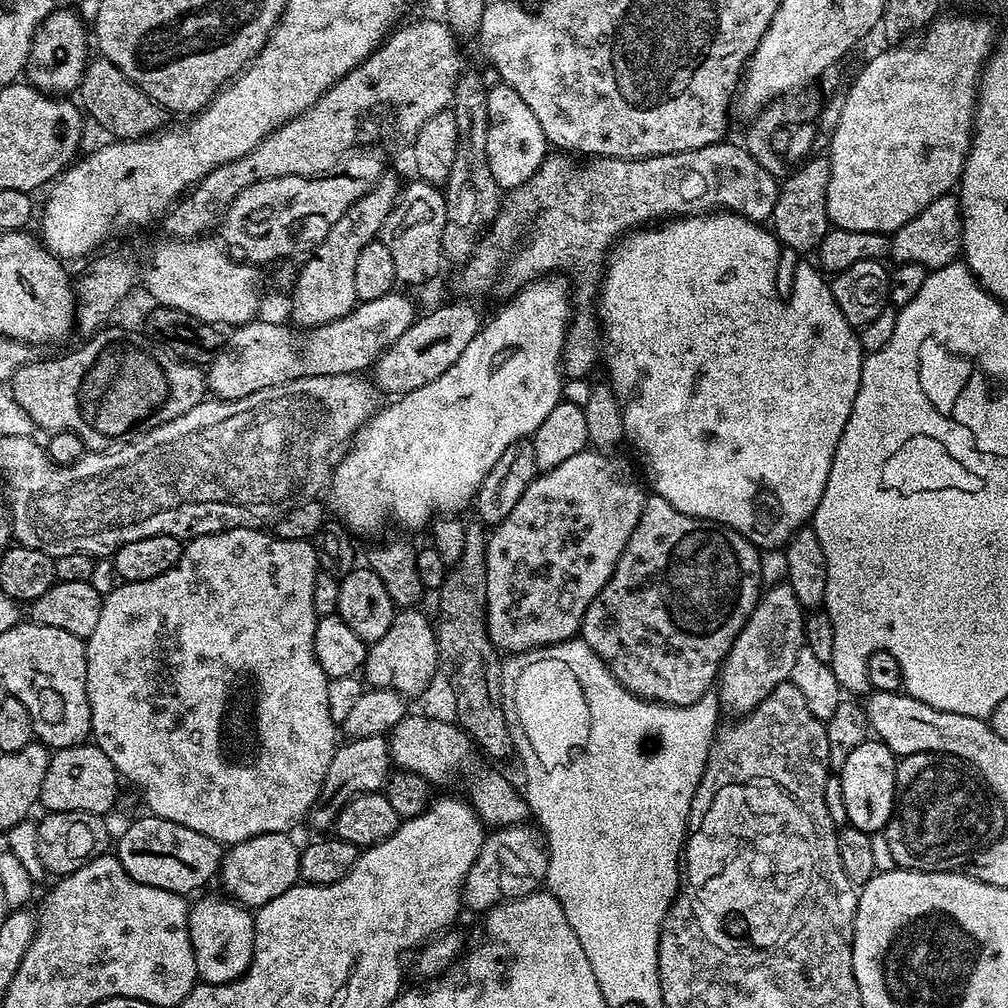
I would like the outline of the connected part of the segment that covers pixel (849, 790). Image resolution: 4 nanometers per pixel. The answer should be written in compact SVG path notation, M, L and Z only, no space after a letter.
M867 738L860 746L854 747L845 765L840 768L838 775L842 782L842 799L846 801L846 818L851 827L869 834L883 833L884 827L890 822L892 811L896 805L896 765L897 756L888 749L881 740Z

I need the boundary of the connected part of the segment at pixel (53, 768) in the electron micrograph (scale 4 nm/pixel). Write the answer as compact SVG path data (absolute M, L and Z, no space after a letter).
M85 742L58 748L48 757L40 804L46 806L48 812L89 812L91 808L100 808L108 814L116 804L116 780L118 773L114 762L102 754L96 743Z

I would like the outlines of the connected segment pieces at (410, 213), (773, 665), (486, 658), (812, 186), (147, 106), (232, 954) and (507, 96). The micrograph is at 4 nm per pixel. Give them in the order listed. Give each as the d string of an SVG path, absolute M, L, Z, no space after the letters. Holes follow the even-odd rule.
M413 179L413 184L405 183L400 189L400 199L396 208L386 218L382 239L390 258L394 258L397 281L403 284L424 284L440 272L444 260L442 250L442 230L446 226L446 202L444 193L435 184Z
M786 582L765 591L756 609L742 626L724 660L718 677L718 699L732 714L752 712L780 684L789 683L791 670L800 648L805 647L804 618L806 609Z
M479 523L467 525L466 546L462 558L447 569L438 589L440 601L434 612L436 645L440 651L440 668L448 675L452 700L456 703L459 727L468 733L473 745L496 760L504 760L514 752L510 726L504 713L502 656L488 636L486 606L486 532ZM480 528L481 529L480 529ZM460 719L460 720L459 720Z
M816 154L803 161L797 170L789 171L779 185L777 202L770 219L770 228L785 249L808 252L819 249L822 238L828 233L828 187L830 186L830 162L827 155Z
M89 59L88 65L84 67L84 77L80 79L79 96L83 111L90 120L92 115L93 122L98 127L105 128L110 134L109 137L118 140L137 140L143 136L159 133L165 127L165 109L155 104L140 87L126 78L126 74L122 74L122 70L118 70L118 66L114 66L114 62L109 60Z
M201 895L201 900L197 904L193 903L188 910L188 929L194 950L196 975L206 984L228 984L243 976L252 964L253 913L227 895L219 895Z
M503 82L488 88L486 110L486 158L490 158L490 174L494 174L494 182L498 182L501 190L522 186L539 170L550 152L546 134L542 134L542 125L538 123L538 118L534 118L530 106L522 102L518 90Z

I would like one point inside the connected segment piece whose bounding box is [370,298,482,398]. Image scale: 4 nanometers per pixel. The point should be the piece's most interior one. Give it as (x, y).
(435, 341)

